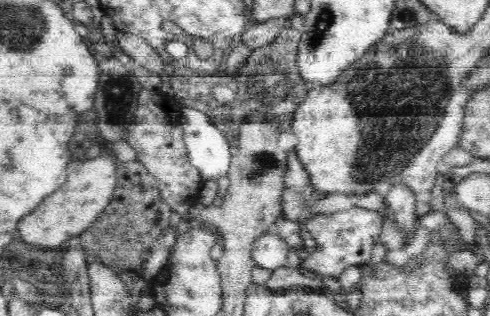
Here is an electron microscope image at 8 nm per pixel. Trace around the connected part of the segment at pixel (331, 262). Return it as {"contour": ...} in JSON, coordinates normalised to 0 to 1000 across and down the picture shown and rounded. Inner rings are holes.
{"contour":[[[724,652],[708,668],[688,668],[680,680],[635,687],[614,712],[639,747],[645,778],[641,791],[624,797],[624,810],[614,820],[618,835],[608,851],[622,864],[639,861],[690,880],[716,839],[753,835],[761,769],[776,763],[782,699],[784,680]]]}

